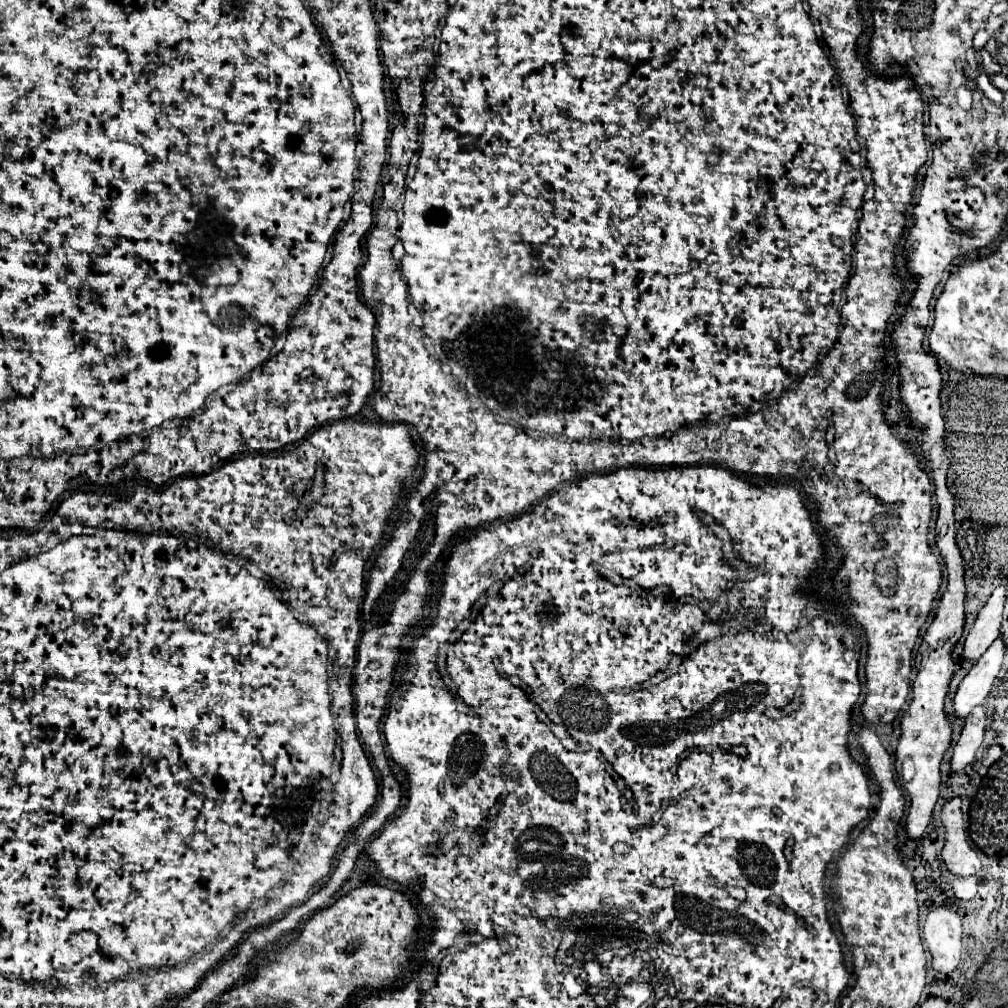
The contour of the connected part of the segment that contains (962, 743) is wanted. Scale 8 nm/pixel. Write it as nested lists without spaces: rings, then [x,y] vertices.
[[[974,707],[972,713],[966,717],[964,729],[960,733],[960,739],[954,747],[952,753],[952,761],[950,767],[954,773],[962,771],[968,763],[974,761],[978,747],[982,745],[982,737],[984,737],[984,729],[986,729],[986,715],[984,715],[984,707]]]

